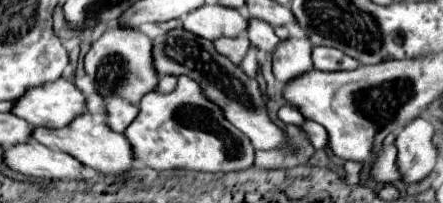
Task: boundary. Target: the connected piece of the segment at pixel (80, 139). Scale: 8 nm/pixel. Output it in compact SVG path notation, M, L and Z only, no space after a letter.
M77 115L69 125L61 127L61 129L45 129L45 127L35 127L31 137L37 143L43 143L49 149L57 149L63 151L71 157L75 157L79 163L93 167L105 175L127 175L131 173L135 167L131 163L131 145L127 143L123 133L115 133L111 131L105 123L95 123L91 115Z

